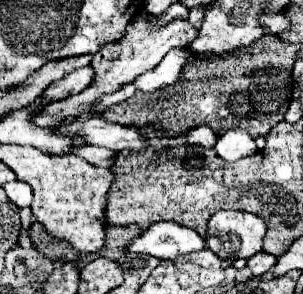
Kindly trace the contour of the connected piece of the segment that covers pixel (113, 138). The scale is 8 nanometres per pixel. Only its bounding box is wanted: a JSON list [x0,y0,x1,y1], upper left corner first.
[59,118,149,152]

